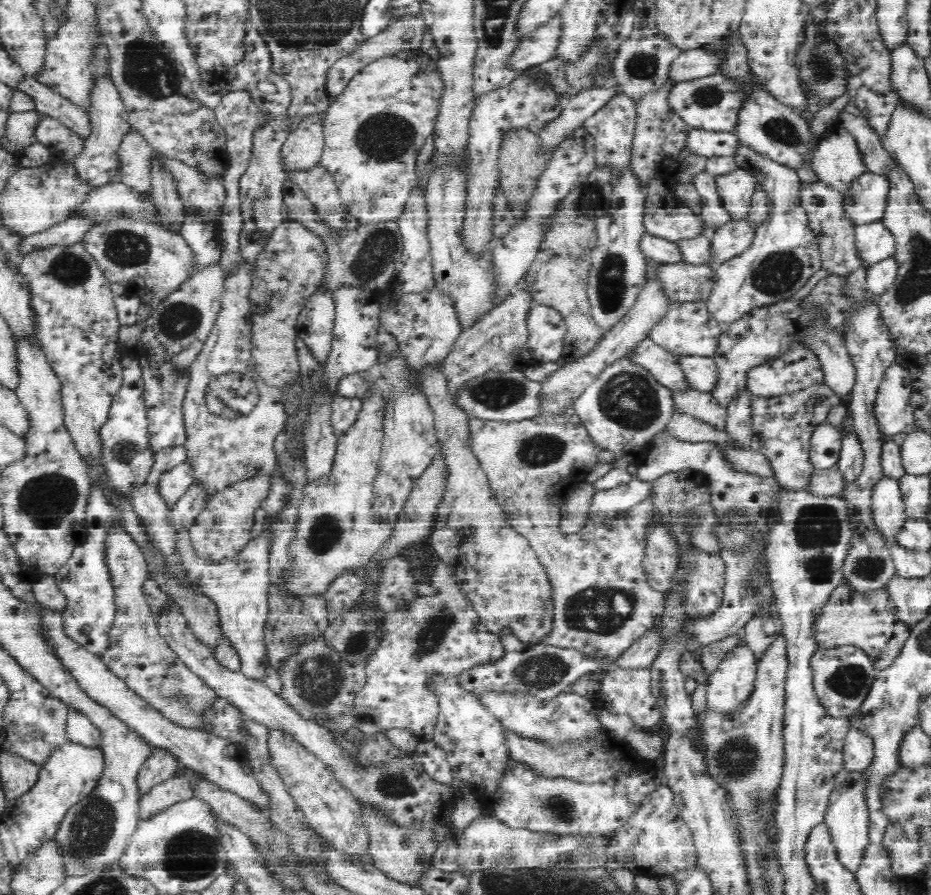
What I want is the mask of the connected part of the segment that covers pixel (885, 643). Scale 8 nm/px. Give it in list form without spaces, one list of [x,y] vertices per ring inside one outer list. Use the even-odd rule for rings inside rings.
[[[842,583],[832,593],[825,615],[815,626],[816,640],[822,648],[854,645],[863,648],[873,660],[874,668],[878,671],[888,668],[900,654],[906,639],[910,635],[910,626],[898,619],[889,605],[889,594],[876,591],[867,595],[852,593],[852,589]]]

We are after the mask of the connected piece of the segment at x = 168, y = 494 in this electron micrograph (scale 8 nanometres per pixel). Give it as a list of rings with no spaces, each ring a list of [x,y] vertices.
[[[184,463],[164,472],[156,486],[162,501],[170,511],[194,484],[191,467]]]

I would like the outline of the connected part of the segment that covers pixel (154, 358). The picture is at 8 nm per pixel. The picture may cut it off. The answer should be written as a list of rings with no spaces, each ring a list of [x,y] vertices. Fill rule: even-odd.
[[[146,327],[140,335],[138,346],[136,346],[133,354],[143,368],[144,381],[144,400],[147,408],[147,431],[148,431],[148,452],[154,454],[165,448],[176,445],[183,445],[186,440],[182,414],[182,400],[186,392],[186,384],[188,382],[188,374],[183,379],[178,375],[174,375],[172,365],[166,358],[164,349],[158,345],[154,331],[150,327]]]

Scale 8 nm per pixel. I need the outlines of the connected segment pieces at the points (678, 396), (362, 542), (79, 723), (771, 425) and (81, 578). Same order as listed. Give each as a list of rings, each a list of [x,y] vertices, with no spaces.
[[[696,389],[685,393],[673,391],[675,396],[675,410],[689,412],[700,420],[713,424],[716,428],[724,430],[727,423],[727,409],[718,399],[709,392],[700,392]]]
[[[376,388],[375,395],[363,400],[363,407],[357,423],[339,436],[333,472],[328,478],[308,482],[302,492],[297,520],[294,522],[292,541],[287,545],[288,564],[282,568],[280,578],[272,581],[272,588],[280,595],[303,599],[304,597],[324,596],[331,584],[340,576],[358,573],[360,568],[368,565],[381,545],[390,537],[393,526],[377,521],[373,512],[373,485],[378,475],[378,458],[381,452],[383,433],[382,394]]]
[[[71,710],[67,716],[67,737],[70,743],[90,749],[103,747],[103,732],[84,714]]]
[[[814,382],[796,392],[769,399],[752,399],[753,449],[768,459],[773,475],[786,491],[810,492],[810,484],[816,474],[814,464],[810,462],[810,438],[822,423],[828,423],[830,411],[845,402],[825,382]]]
[[[91,488],[85,513],[85,543],[74,550],[72,558],[53,576],[60,592],[68,597],[68,606],[62,610],[68,636],[97,655],[110,648],[109,634],[116,615],[116,593],[106,563],[104,542],[110,524],[117,518],[117,511],[110,507],[104,496],[102,489]]]

